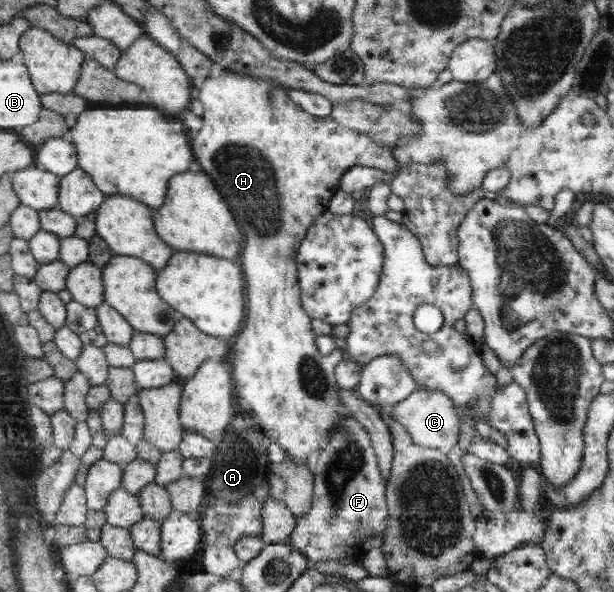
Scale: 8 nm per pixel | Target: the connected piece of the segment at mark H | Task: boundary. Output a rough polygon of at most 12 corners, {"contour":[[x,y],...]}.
{"contour":[[242,72],[199,81],[202,171],[244,235],[233,391],[295,463],[335,367],[296,254],[354,166],[391,151]]}

